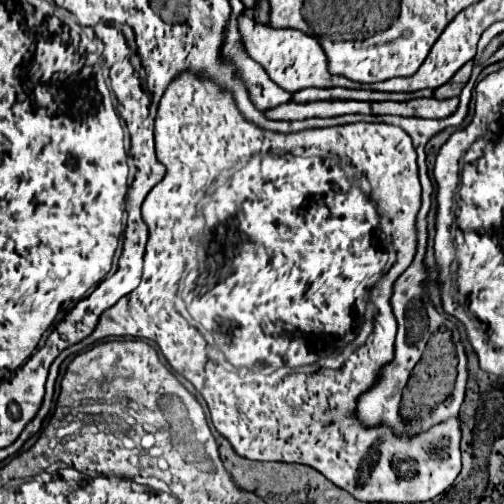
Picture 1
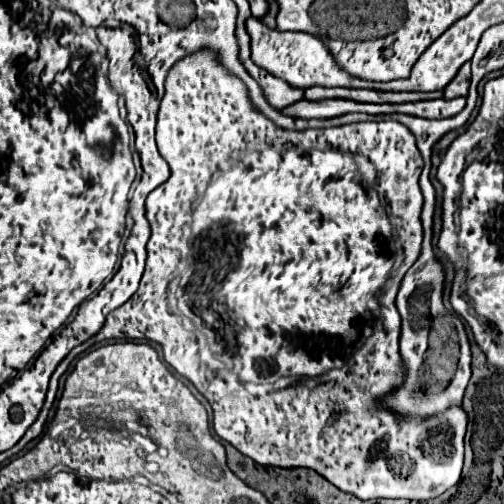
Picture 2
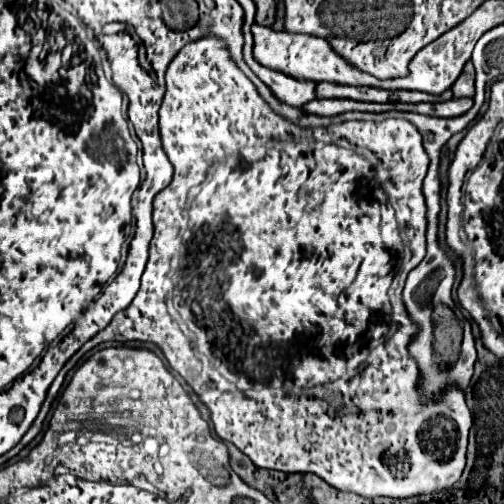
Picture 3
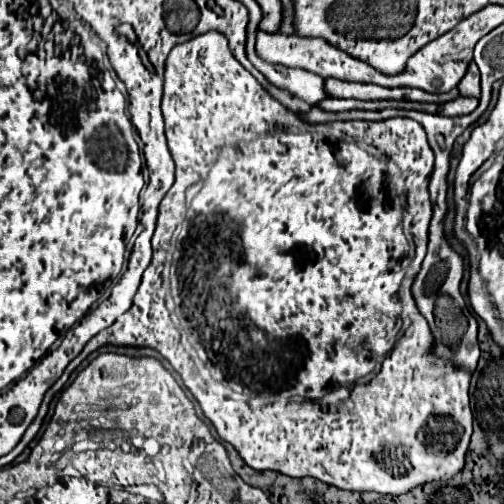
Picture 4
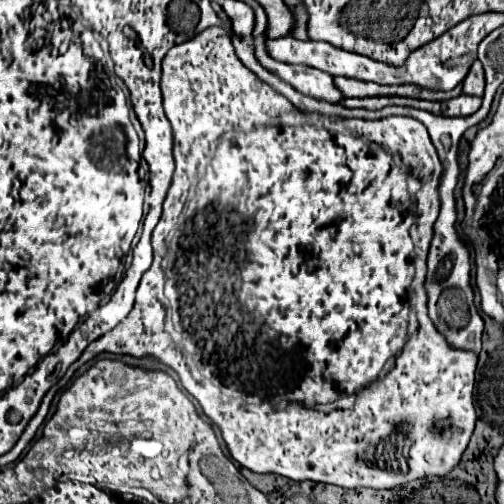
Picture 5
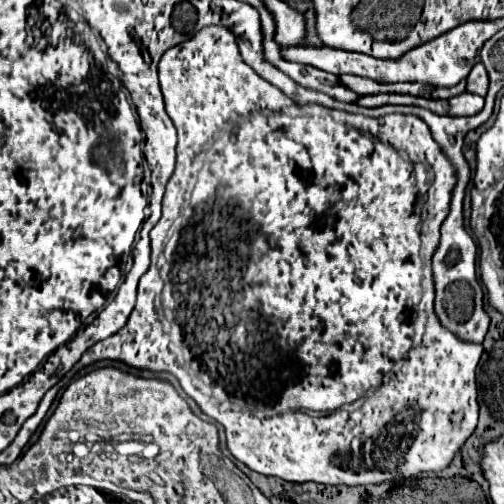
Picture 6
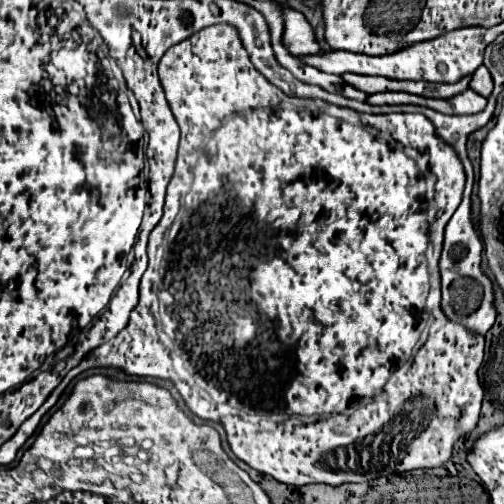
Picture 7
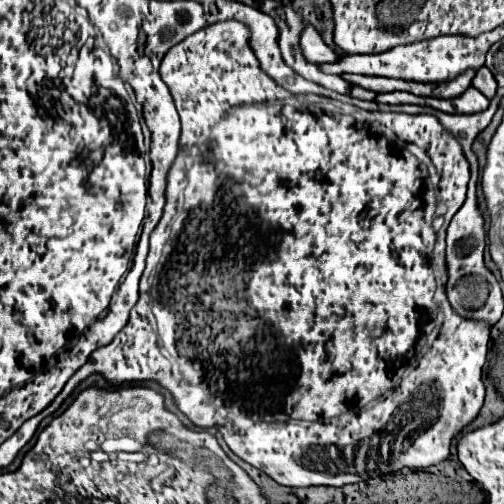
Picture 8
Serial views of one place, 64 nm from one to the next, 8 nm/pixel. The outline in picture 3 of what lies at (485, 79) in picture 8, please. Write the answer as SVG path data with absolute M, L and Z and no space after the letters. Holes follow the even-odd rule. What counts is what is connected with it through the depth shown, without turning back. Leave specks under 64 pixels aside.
M468 62L464 66L464 72L458 76L456 84L450 90L452 90L454 98L462 98L462 96L472 98L474 96L474 68L472 68L472 62Z

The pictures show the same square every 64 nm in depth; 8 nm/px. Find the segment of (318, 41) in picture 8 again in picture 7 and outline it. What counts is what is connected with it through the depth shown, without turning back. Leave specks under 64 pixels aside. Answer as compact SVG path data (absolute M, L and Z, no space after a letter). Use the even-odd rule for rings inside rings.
M282 6L282 20L284 20L284 34L282 34L282 44L294 52L296 56L300 54L318 54L322 52L320 46L314 40L314 32L312 26L308 24L308 20L304 20L304 16L300 16L300 12L294 12L288 6Z

